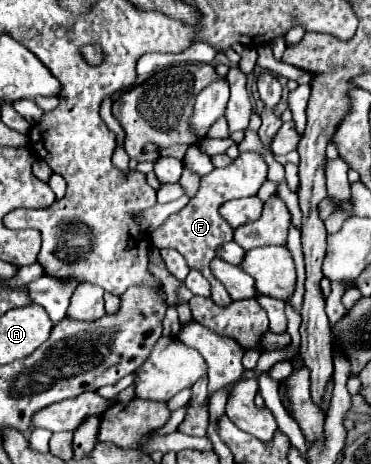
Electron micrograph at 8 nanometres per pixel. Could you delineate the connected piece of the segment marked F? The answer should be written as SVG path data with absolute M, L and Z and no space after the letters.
M242 152L228 168L216 168L214 172L210 172L208 176L202 178L202 186L196 194L196 198L192 198L184 208L182 212L178 214L172 214L158 230L154 230L150 234L154 246L158 248L174 248L178 250L190 268L196 268L198 272L202 272L210 284L212 284L212 300L218 304L218 306L226 306L230 304L230 296L226 292L226 288L212 276L212 270L210 270L210 262L216 258L216 248L222 246L224 242L230 242L232 236L234 236L234 230L230 228L230 224L220 216L220 206L226 202L226 200L232 200L232 198L244 198L244 196L254 196L258 192L258 188L264 184L266 180L266 164L262 160L260 154L254 154L254 152Z

